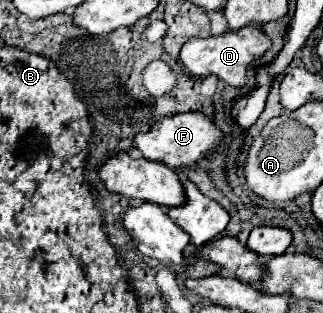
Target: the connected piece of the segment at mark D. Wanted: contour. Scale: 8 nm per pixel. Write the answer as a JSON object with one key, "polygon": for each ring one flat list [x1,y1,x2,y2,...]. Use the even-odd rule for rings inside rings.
{"polygon":[[244,26,236,32,226,32,222,36,210,36,210,38,192,38,188,40,180,50,180,64,186,68,190,76,208,76,214,74,220,80,224,80,228,86,244,86,246,82,246,70,254,64,258,56,262,56,270,46,270,38,256,26]]}

